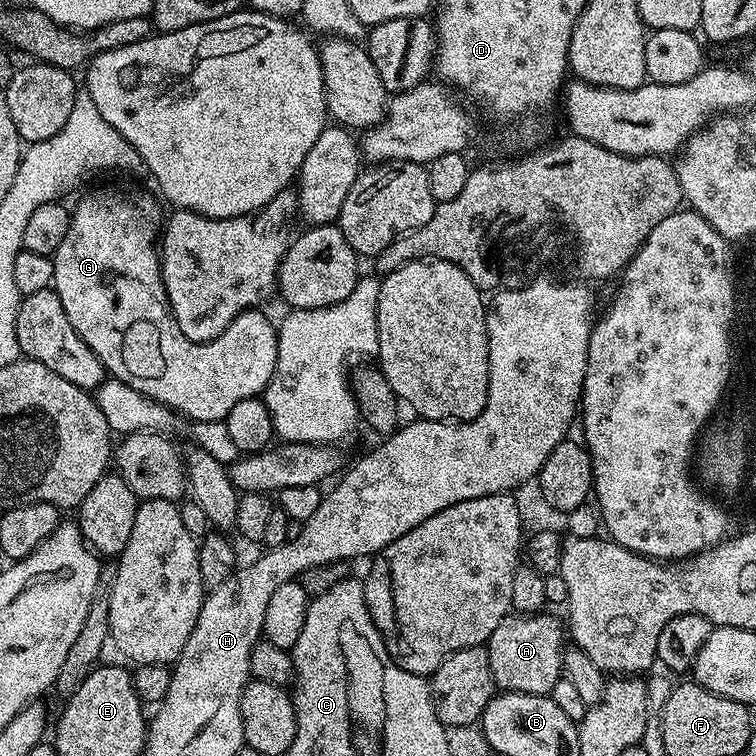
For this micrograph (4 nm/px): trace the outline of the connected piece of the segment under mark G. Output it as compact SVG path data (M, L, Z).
M96 192L93 196L82 197L77 202L76 208L71 209L70 230L66 230L66 238L62 242L62 246L58 246L55 256L52 257L52 265L54 266L52 283L58 298L62 302L62 310L66 310L66 318L70 318L70 326L74 326L74 330L80 335L82 342L86 342L86 346L90 346L90 350L94 350L94 354L102 362L105 373L111 379L121 380L126 386L141 392L143 396L148 396L151 400L158 401L159 404L165 404L166 407L172 409L181 417L189 416L189 421L224 421L230 414L230 410L234 410L234 406L238 406L238 402L242 402L251 396L259 397L270 382L278 358L277 325L275 323L272 325L268 321L268 316L264 313L264 310L249 310L238 314L234 318L234 322L230 322L230 326L226 326L226 330L222 334L218 334L218 338L214 338L205 344L190 342L190 338L186 338L186 334L182 334L182 330L178 330L178 322L172 316L168 307L168 295L164 289L164 280L160 276L160 254L158 251L158 229L162 224L160 208L148 196L138 197L136 204L132 204L130 197L119 196L116 192Z

